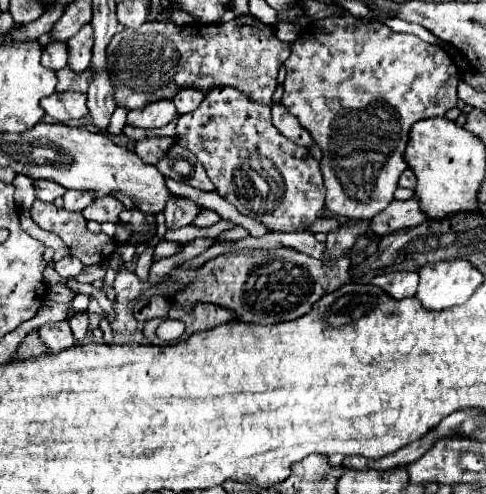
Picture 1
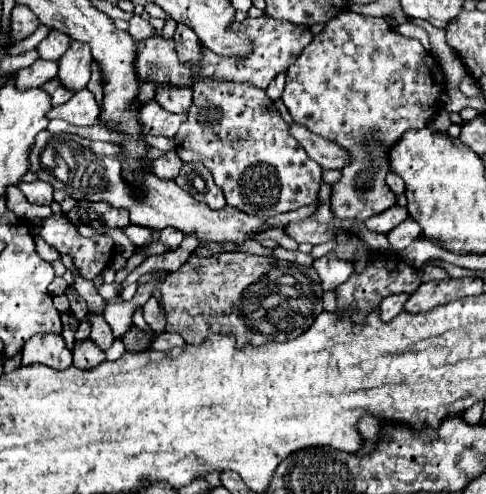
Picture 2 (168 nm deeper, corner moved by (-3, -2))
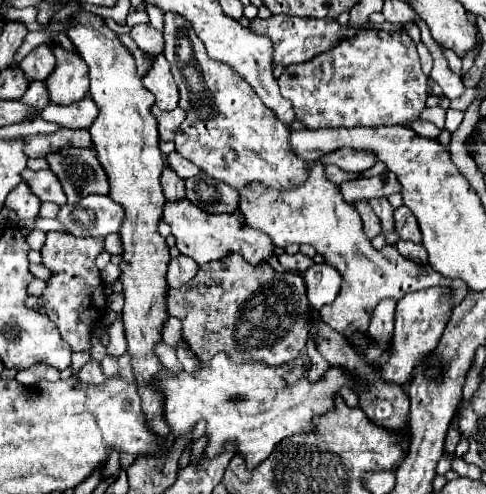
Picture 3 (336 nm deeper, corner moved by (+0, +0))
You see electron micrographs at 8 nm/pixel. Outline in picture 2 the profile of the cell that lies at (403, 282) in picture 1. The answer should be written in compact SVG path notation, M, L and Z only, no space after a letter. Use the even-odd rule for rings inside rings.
M406 292L386 296L386 298L380 302L380 316L382 316L382 320L388 322L388 320L392 320L394 316L398 316L398 314L404 310L404 304L406 304L408 298L410 298L410 294L406 294Z

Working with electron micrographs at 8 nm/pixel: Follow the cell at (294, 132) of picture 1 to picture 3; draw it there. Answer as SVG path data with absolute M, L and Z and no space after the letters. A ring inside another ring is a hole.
M335 150L335 154L327 154L327 158L321 158L321 164L337 164L345 172L365 172L377 162L373 150Z

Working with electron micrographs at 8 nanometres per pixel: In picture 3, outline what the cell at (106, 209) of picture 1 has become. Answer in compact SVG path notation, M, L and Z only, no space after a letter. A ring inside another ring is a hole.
M91 194L77 204L65 204L57 220L73 236L107 236L119 232L123 224L123 208L109 196Z

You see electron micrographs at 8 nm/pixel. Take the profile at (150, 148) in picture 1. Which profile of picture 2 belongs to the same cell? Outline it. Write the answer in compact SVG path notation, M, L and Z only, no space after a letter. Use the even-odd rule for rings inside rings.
M170 150L170 152L166 152L160 158L150 162L150 170L158 178L166 178L166 180L172 180L180 172L180 168L182 168L182 160L178 158L176 150Z

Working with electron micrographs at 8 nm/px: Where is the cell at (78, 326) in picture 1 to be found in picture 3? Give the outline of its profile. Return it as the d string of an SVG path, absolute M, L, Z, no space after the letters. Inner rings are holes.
M89 362L87 366L83 366L79 372L79 378L85 384L103 384L103 380L105 380L99 364L95 364L95 362Z

